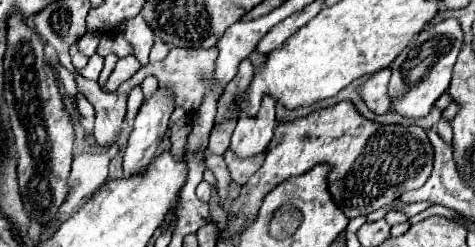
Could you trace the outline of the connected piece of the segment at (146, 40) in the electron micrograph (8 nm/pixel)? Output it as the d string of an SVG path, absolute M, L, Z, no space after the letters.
M136 16L136 18L128 20L128 22L124 22L124 26L116 34L124 36L130 44L134 44L134 48L136 48L134 56L140 60L142 66L146 66L154 36L152 36L152 28L148 28L148 24L144 24L144 18Z

